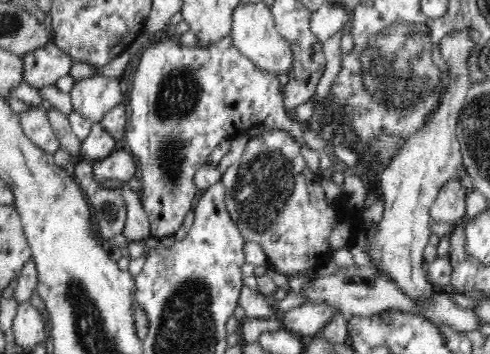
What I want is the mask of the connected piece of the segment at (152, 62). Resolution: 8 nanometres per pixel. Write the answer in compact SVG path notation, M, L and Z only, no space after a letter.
M167 38L146 48L139 57L132 76L130 90L130 118L126 124L126 140L137 169L142 174L141 202L150 221L151 237L160 240L174 235L183 225L184 217L193 210L200 195L194 183L196 171L208 155L224 140L234 140L248 135L252 128L263 126L288 132L300 145L304 141L305 124L296 121L284 106L283 86L278 77L254 65L229 40L224 38L216 46L206 49L192 48L178 43L176 38Z

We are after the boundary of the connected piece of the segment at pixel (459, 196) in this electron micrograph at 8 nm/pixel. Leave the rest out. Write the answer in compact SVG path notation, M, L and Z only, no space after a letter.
M459 180L446 182L431 207L430 224L448 222L454 226L458 219L466 215L467 193Z

